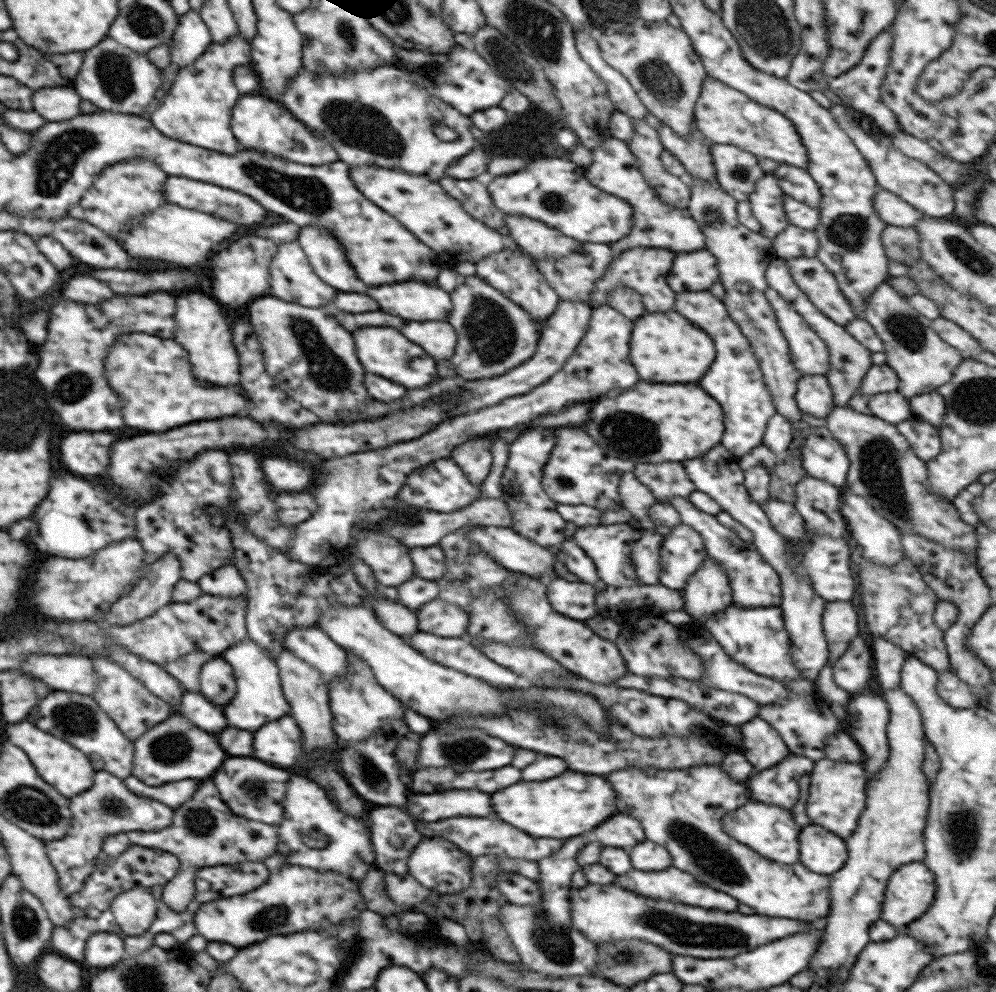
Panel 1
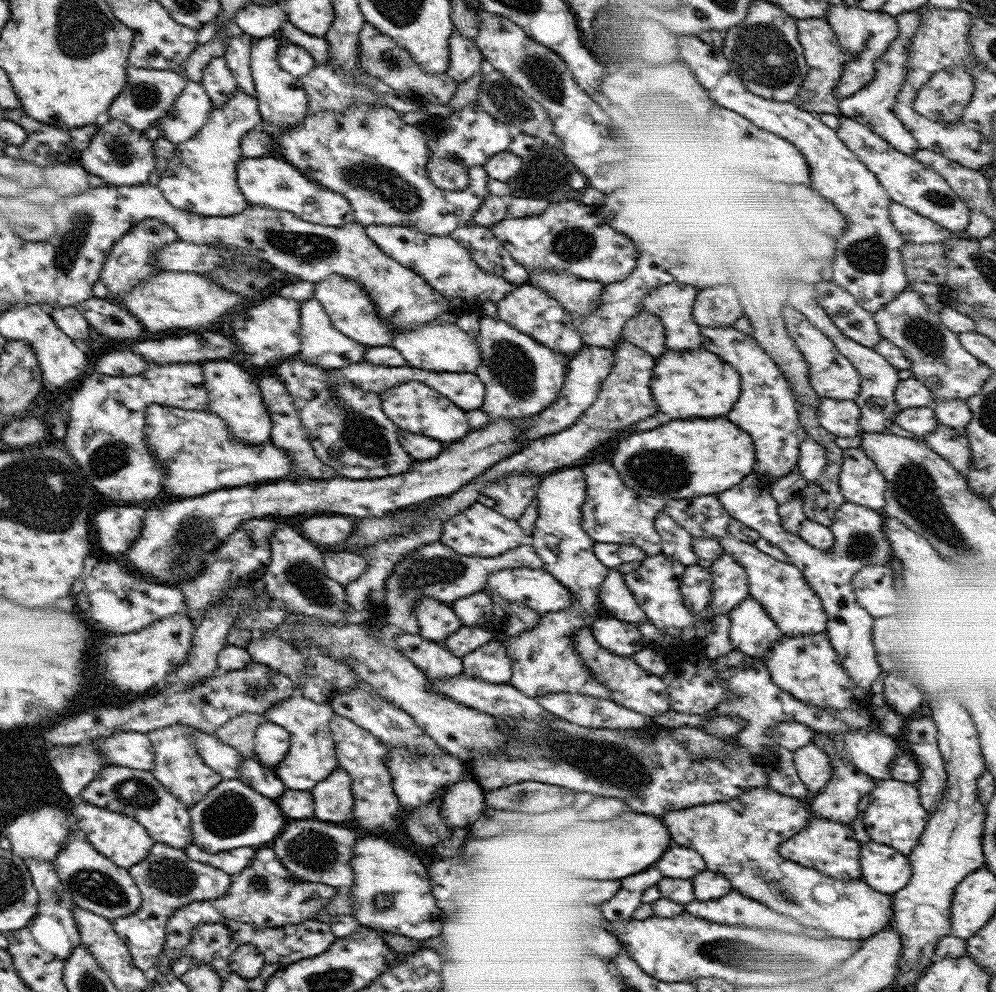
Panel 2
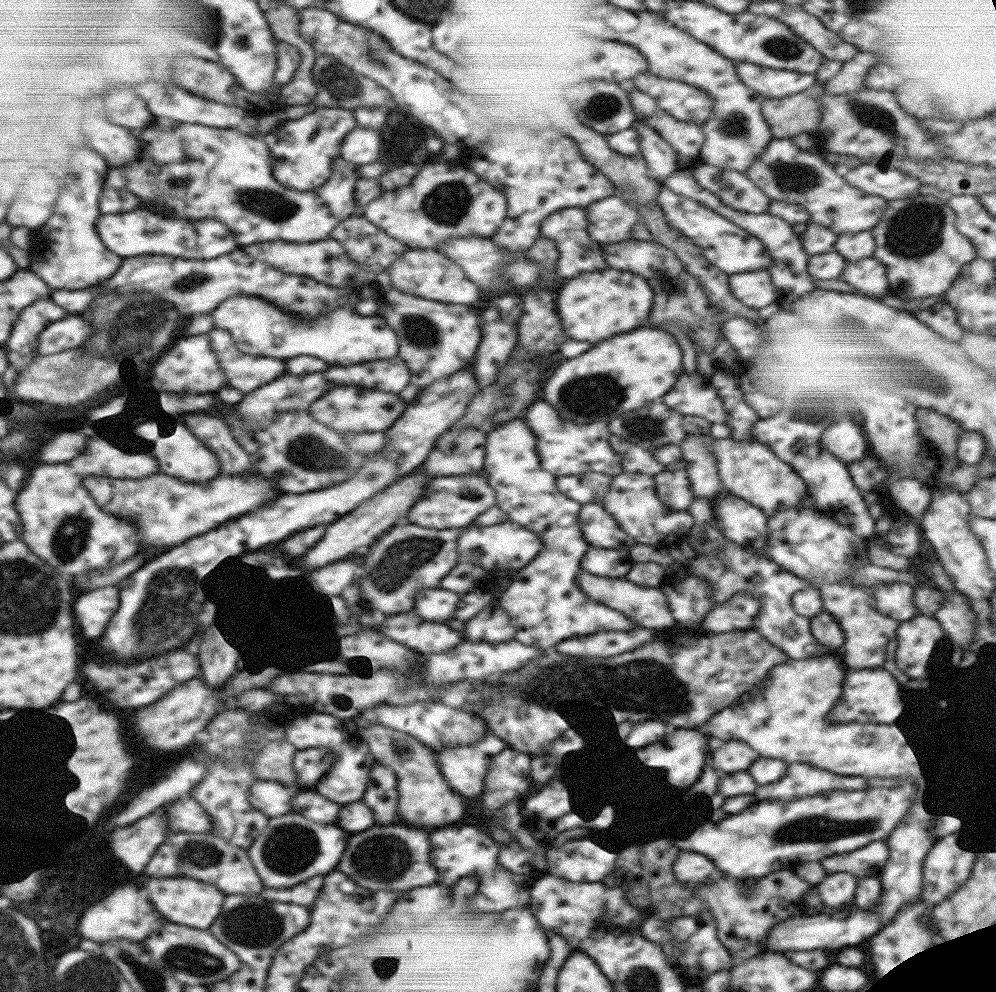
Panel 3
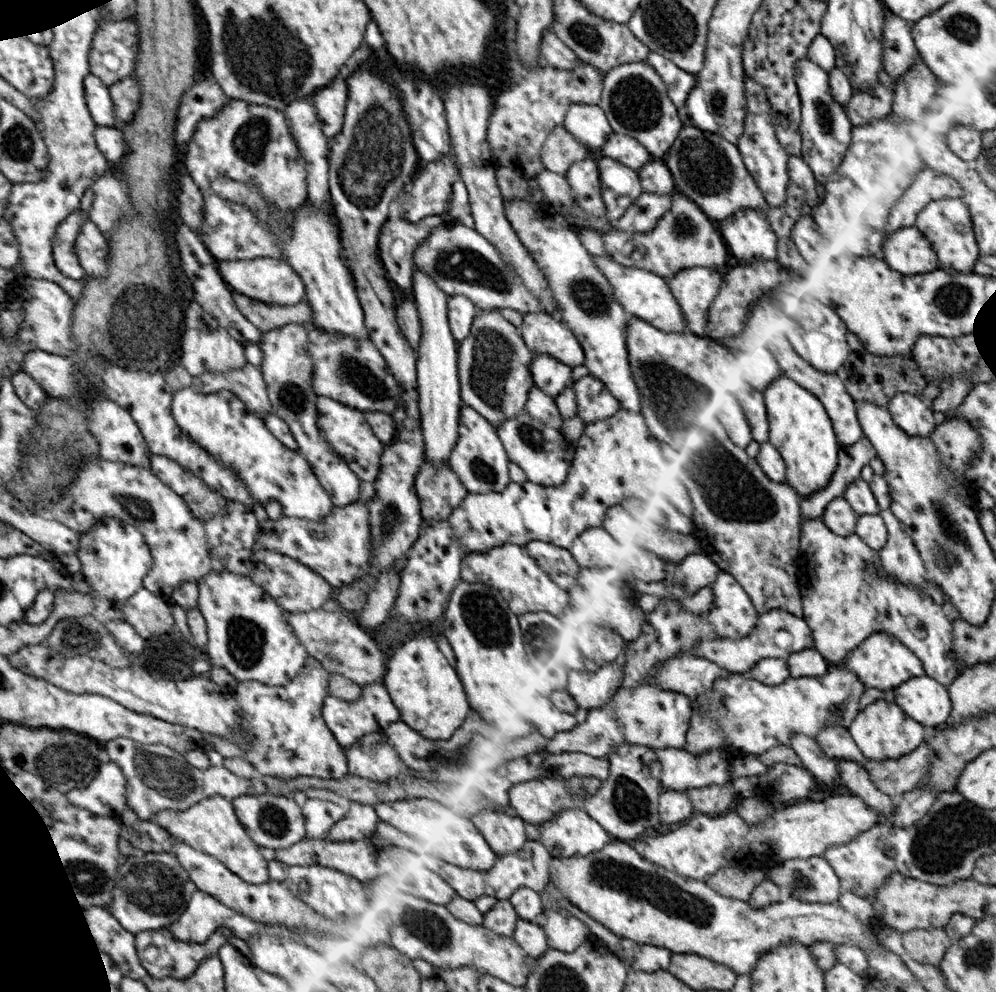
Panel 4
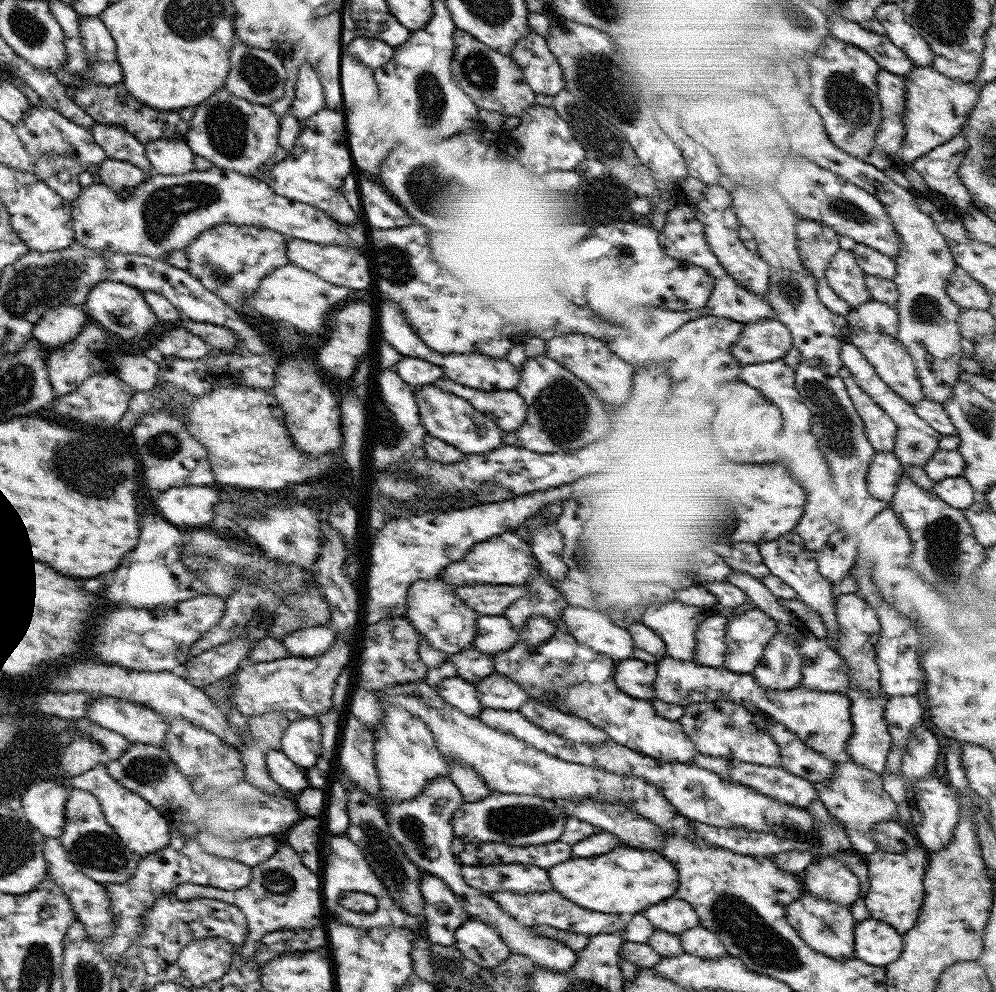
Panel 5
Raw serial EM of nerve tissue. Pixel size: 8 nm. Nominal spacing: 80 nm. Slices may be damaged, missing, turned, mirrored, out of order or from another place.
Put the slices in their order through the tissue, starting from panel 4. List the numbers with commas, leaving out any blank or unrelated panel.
4, 3, 2, 1, 5

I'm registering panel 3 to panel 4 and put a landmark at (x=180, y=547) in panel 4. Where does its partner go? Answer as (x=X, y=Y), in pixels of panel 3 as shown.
(x=333, y=213)

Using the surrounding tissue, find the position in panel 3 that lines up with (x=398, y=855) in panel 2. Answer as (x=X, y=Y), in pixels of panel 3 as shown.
(x=463, y=837)

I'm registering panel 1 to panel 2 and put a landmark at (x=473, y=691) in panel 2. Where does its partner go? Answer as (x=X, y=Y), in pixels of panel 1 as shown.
(x=426, y=642)

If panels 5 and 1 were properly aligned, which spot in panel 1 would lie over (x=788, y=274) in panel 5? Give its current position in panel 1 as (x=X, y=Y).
(x=710, y=199)

